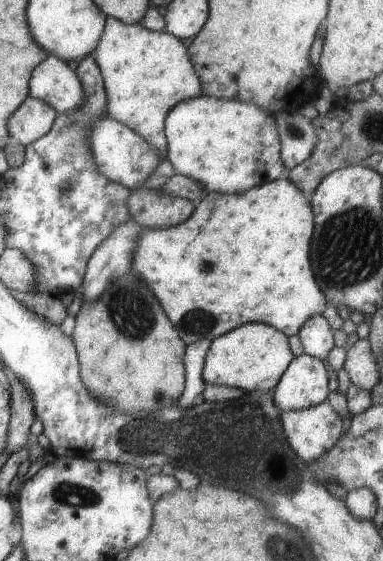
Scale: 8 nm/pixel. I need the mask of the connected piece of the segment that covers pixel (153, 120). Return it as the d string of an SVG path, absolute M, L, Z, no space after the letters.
M106 16L101 38L91 54L103 79L107 116L114 121L127 125L149 146L154 146L158 160L166 158L165 115L176 102L202 94L200 80L194 71L194 66L185 46L177 37L165 30L149 30L140 23L128 25L112 16Z

